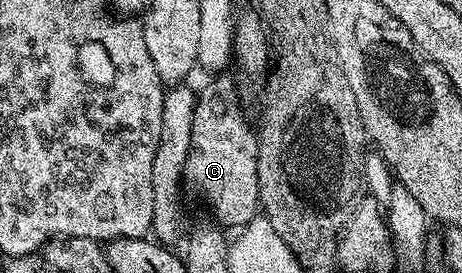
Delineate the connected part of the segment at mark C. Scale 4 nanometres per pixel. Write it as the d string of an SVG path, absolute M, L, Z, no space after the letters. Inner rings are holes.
M226 76L210 77L197 94L195 121L191 124L191 148L183 182L213 209L222 227L244 228L259 214L259 176L257 175L257 134L245 119L241 94Z

